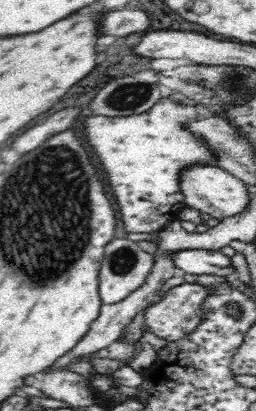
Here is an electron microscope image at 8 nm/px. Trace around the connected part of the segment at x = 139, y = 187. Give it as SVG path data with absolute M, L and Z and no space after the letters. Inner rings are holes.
M174 94L163 102L154 104L148 111L138 115L122 115L122 117L86 117L82 121L82 137L98 157L108 187L112 191L116 205L120 207L120 219L127 233L152 233L159 232L172 221L178 220L180 211L183 210L185 200L180 191L179 179L182 167L188 167L192 163L211 163L216 165L214 156L210 154L208 146L196 138L192 132L184 128L184 123L196 121L202 117L200 107L192 104L176 104Z

